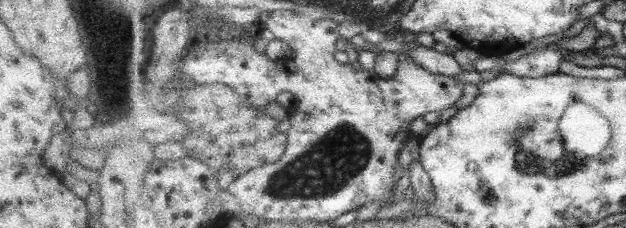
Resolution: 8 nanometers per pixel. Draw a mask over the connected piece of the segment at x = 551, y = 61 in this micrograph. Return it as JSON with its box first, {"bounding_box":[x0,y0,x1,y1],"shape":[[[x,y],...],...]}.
{"bounding_box":[476,46,565,78],"shape":[[[552,46],[536,49],[514,62],[508,62],[499,56],[483,57],[481,61],[476,62],[476,71],[482,72],[500,67],[501,74],[514,74],[522,78],[540,78],[540,76],[560,73],[560,64],[564,62],[565,56],[565,51]]]}

